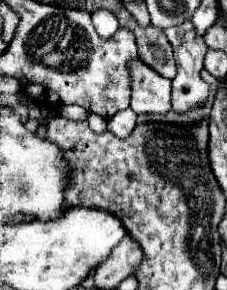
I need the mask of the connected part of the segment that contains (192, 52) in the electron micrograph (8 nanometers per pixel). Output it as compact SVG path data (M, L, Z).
M184 21L184 25L170 27L164 33L166 33L166 37L168 37L168 41L174 49L174 59L176 59L176 65L178 65L178 73L176 73L174 85L172 85L172 111L174 113L186 113L190 109L202 107L210 97L208 85L200 77L200 71L204 67L204 55L208 51L208 45L206 45L204 37L196 35L196 29L194 29L192 21Z

